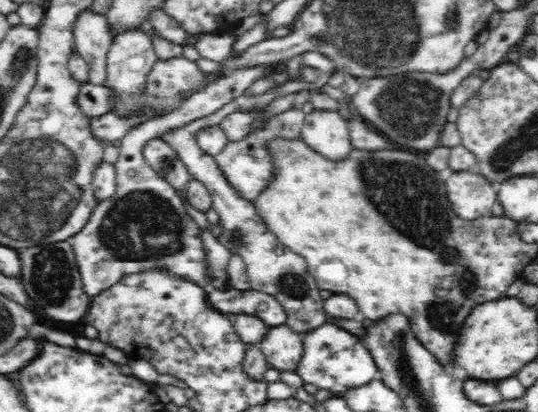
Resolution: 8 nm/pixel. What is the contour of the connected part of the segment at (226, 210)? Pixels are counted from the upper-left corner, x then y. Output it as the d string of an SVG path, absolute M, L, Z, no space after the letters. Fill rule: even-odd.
M241 93L237 98L226 102L221 108L207 116L192 120L183 128L167 132L167 134L163 134L162 138L177 150L191 177L197 177L205 183L211 195L212 206L218 213L224 229L218 240L223 242L231 253L237 252L242 256L242 260L247 266L251 290L263 291L275 296L285 311L285 325L304 335L327 323L327 316L323 312L323 298L319 294L317 284L313 282L313 276L307 274L303 258L299 254L291 252L287 246L283 246L276 235L264 224L254 202L245 199L239 193L239 189L231 184L214 157L201 149L195 136L198 128L219 125L223 117L235 109L249 109L255 105L269 104L273 97L277 96L265 94L246 96Z

